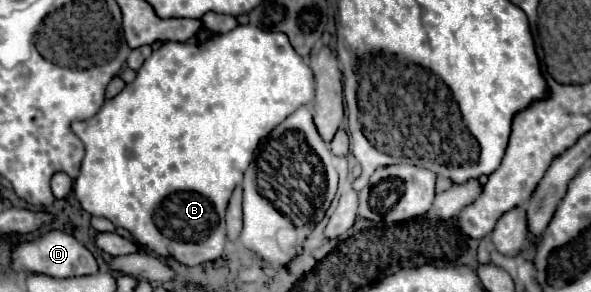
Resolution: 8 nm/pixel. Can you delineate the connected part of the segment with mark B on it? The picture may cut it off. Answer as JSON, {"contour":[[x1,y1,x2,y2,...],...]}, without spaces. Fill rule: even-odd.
{"contour":[[246,24,246,26,236,26,234,30,230,30,226,34,214,34,212,38,208,38,204,42,196,42,196,44,166,42,158,50,154,50,152,56,142,64,142,68,136,74,136,80,132,84,128,84,116,98,106,100,96,116,92,116,84,122,72,124,74,134,86,146,86,156,82,162,80,176,74,180,74,195,88,214,104,216,114,226,126,228,142,248,146,248,162,258,172,256,186,266,198,266,208,260,216,260,216,258,220,258,220,254,224,250,224,242,226,242,226,224,224,224,226,204,228,204,230,194,236,188,236,184,242,182,242,174,248,168,248,164,252,162,258,142,270,130,274,130,284,118,288,118,296,108,300,108,312,100,314,100,312,70,294,52,292,44,288,42,288,36,282,32,264,32,252,24]]}

